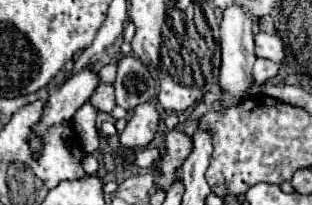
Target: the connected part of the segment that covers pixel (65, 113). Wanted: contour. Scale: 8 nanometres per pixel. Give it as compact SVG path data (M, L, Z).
M84 66L80 68L78 72L74 72L72 76L68 76L68 80L58 88L54 90L54 94L50 94L48 102L46 102L46 108L44 108L44 114L40 118L40 122L36 124L36 134L34 138L30 140L32 144L32 150L34 150L34 158L38 158L38 152L42 148L40 144L40 134L54 126L54 124L60 124L64 120L70 120L74 116L74 112L90 100L90 96L94 94L96 86L100 84L100 78L98 78L98 72L90 66Z

